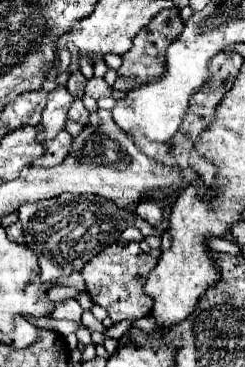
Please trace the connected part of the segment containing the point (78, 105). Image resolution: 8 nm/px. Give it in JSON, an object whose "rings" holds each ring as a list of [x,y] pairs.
{"rings":[[[78,99],[78,101],[74,101],[72,105],[70,105],[70,111],[68,111],[68,119],[74,119],[74,121],[80,121],[80,123],[88,123],[88,111],[86,111],[86,107],[82,105],[82,101]]]}

